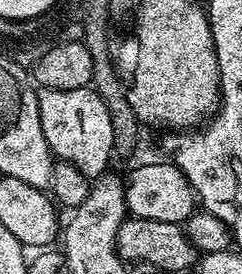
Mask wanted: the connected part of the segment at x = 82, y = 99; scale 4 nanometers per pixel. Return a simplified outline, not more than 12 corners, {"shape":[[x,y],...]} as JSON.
{"shape":[[91,86],[46,88],[42,133],[61,163],[99,177],[114,159],[110,109]]}

